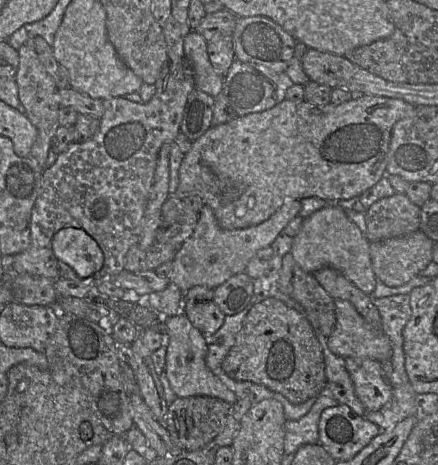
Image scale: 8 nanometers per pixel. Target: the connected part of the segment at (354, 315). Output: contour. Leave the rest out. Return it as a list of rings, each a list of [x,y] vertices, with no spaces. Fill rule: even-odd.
[[[335,299],[336,324],[327,337],[331,351],[343,358],[368,358],[379,362],[386,362],[392,356],[392,344],[389,337],[382,331],[374,329],[347,300]]]

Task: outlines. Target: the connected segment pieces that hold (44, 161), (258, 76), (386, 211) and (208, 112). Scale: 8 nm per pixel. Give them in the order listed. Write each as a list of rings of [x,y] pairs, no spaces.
[[[25,44],[18,49],[19,66],[16,70],[16,83],[18,97],[25,109],[25,115],[37,129],[37,137],[30,152],[37,164],[42,168],[51,166],[56,156],[51,151],[52,138],[60,126],[58,123],[59,103],[56,101],[56,84],[54,79],[47,73],[42,62],[39,60],[33,47]]]
[[[297,42],[295,55],[289,66],[285,72],[279,73],[261,65],[242,62],[236,58],[224,76],[221,94],[228,99],[228,103],[233,107],[238,116],[271,109],[286,99],[288,88],[294,84],[304,86],[309,82],[309,77],[305,74],[301,64],[301,58],[307,49],[306,45]]]
[[[396,193],[376,201],[365,211],[366,236],[370,242],[394,238],[419,230],[421,208],[412,203],[405,193]]]
[[[197,88],[188,96],[180,132],[192,140],[201,137],[212,125],[215,98]]]

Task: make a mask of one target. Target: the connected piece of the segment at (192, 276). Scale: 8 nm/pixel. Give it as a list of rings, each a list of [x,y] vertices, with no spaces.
[[[289,199],[266,221],[247,228],[228,230],[219,226],[213,210],[204,205],[198,215],[192,235],[178,246],[171,261],[172,270],[168,276],[169,282],[178,286],[184,295],[194,286],[201,285],[214,289],[231,276],[243,273],[257,251],[270,246],[277,236],[284,232],[287,224],[299,215],[301,208],[300,200]]]

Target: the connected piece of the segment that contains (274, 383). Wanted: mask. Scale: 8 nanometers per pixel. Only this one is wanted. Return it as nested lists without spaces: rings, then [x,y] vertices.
[[[273,297],[248,307],[222,369],[231,378],[261,384],[295,404],[317,398],[327,385],[323,351],[310,322]]]

